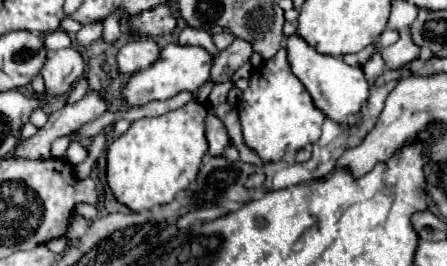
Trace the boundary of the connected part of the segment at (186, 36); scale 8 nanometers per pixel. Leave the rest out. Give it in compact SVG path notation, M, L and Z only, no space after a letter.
M186 26L182 32L180 32L180 38L178 38L180 44L184 46L202 46L206 48L208 52L212 52L212 56L218 54L214 42L212 42L212 36L206 32L206 30L196 30L192 26Z

